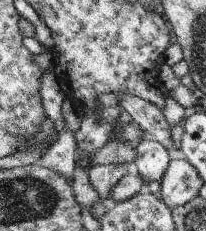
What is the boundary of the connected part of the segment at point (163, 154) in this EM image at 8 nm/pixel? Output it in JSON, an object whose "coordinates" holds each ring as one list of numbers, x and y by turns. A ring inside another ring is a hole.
{"coordinates":[[146,137,136,147,136,159,132,168,147,185,160,181,170,161,168,149,159,141]]}

